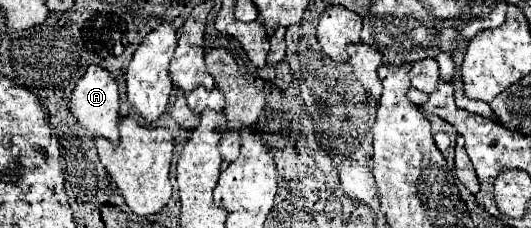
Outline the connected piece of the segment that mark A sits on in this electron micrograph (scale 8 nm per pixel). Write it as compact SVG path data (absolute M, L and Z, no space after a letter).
M91 64L85 72L85 76L77 82L77 86L73 88L73 96L71 96L71 112L77 118L77 122L87 128L93 136L103 136L111 142L119 142L119 92L117 92L117 84L111 78L111 74L107 70L103 70L97 64Z

